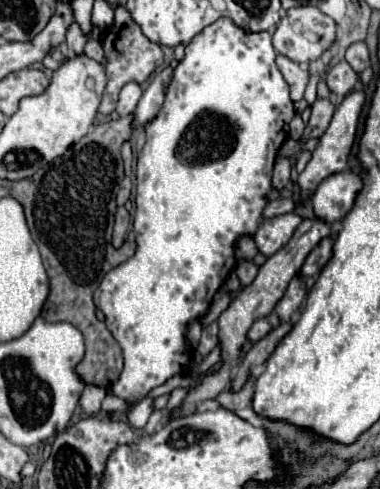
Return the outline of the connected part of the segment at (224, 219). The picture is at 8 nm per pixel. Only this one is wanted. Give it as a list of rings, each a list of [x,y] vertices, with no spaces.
[[[222,17],[214,21],[212,25],[204,27],[188,45],[184,59],[176,65],[172,81],[166,89],[164,103],[156,117],[146,123],[146,143],[142,149],[142,155],[138,157],[138,169],[136,169],[136,215],[134,215],[134,233],[136,233],[136,253],[114,267],[110,273],[104,275],[102,283],[94,291],[94,303],[100,311],[106,315],[106,327],[112,331],[112,335],[118,339],[122,353],[124,353],[124,369],[120,373],[120,379],[112,385],[112,393],[138,403],[146,397],[146,393],[158,385],[162,385],[166,379],[170,379],[176,373],[182,373],[190,369],[190,347],[186,343],[186,325],[192,319],[202,317],[212,303],[214,293],[220,289],[226,275],[234,269],[234,243],[242,235],[254,235],[256,229],[262,223],[262,209],[266,207],[266,193],[272,189],[272,169],[274,169],[274,153],[282,147],[289,137],[289,123],[296,115],[294,102],[290,98],[288,83],[284,81],[280,69],[274,63],[274,47],[272,47],[272,35],[268,31],[248,33],[242,27],[238,27],[232,19]]]

